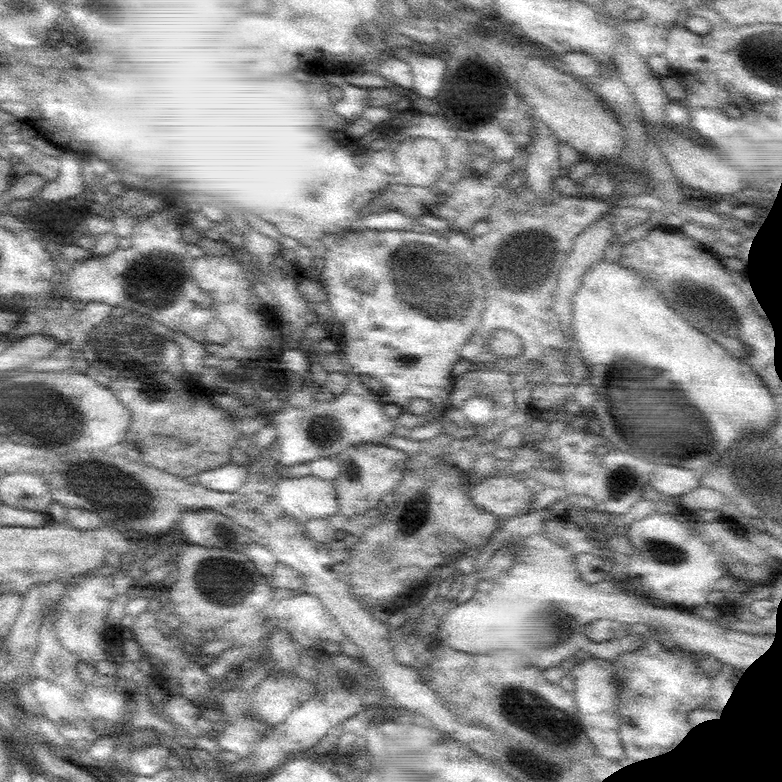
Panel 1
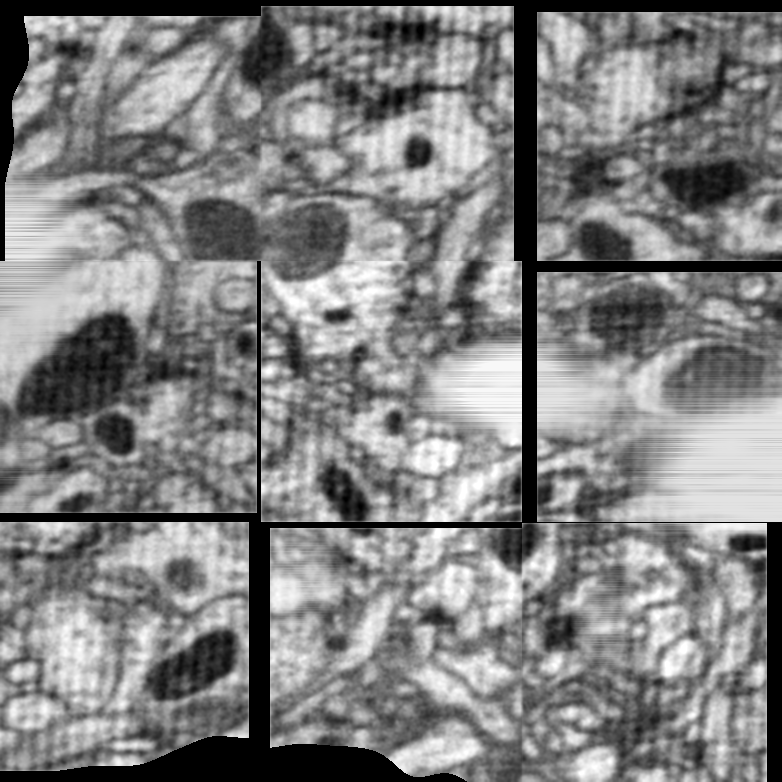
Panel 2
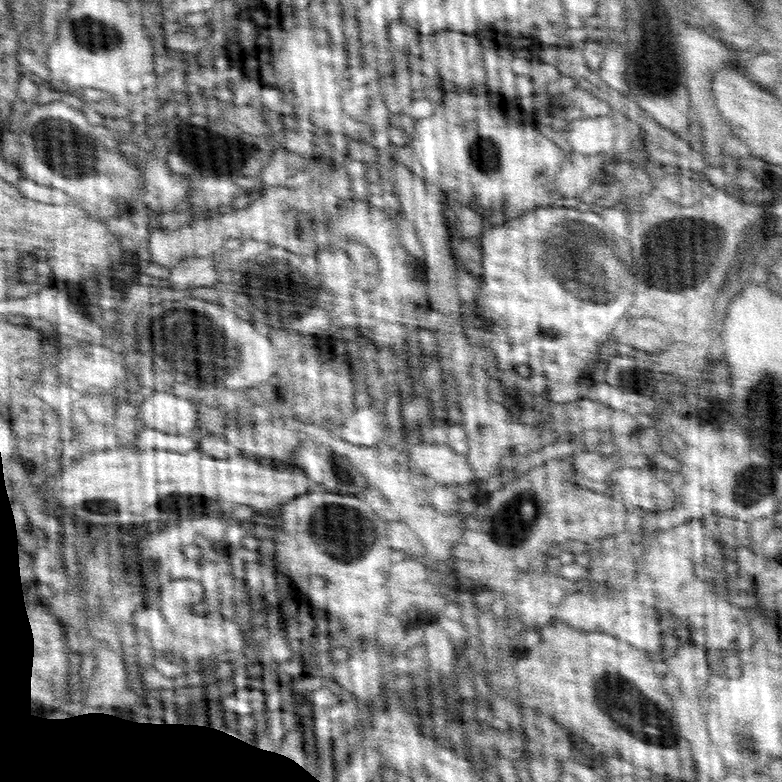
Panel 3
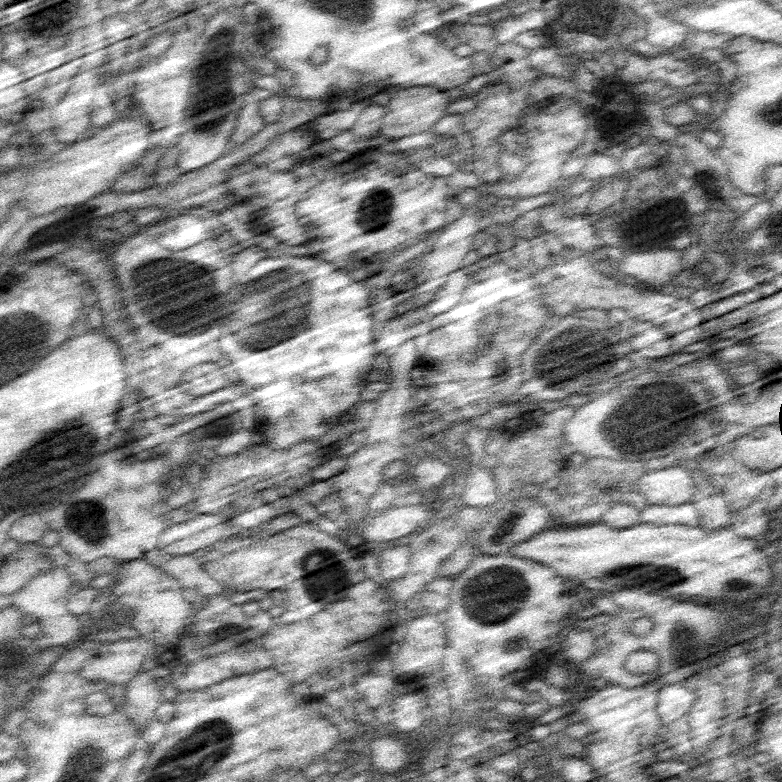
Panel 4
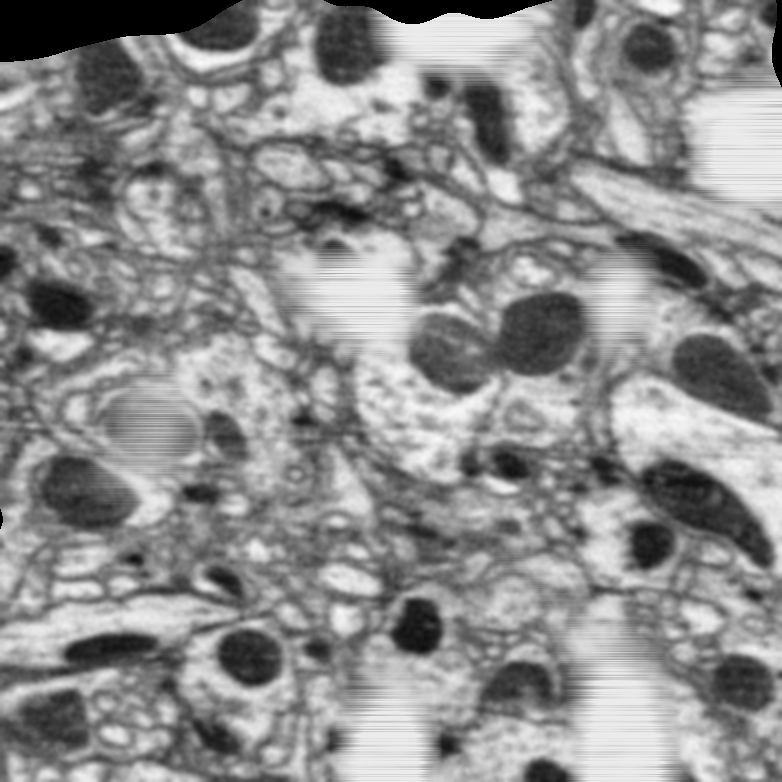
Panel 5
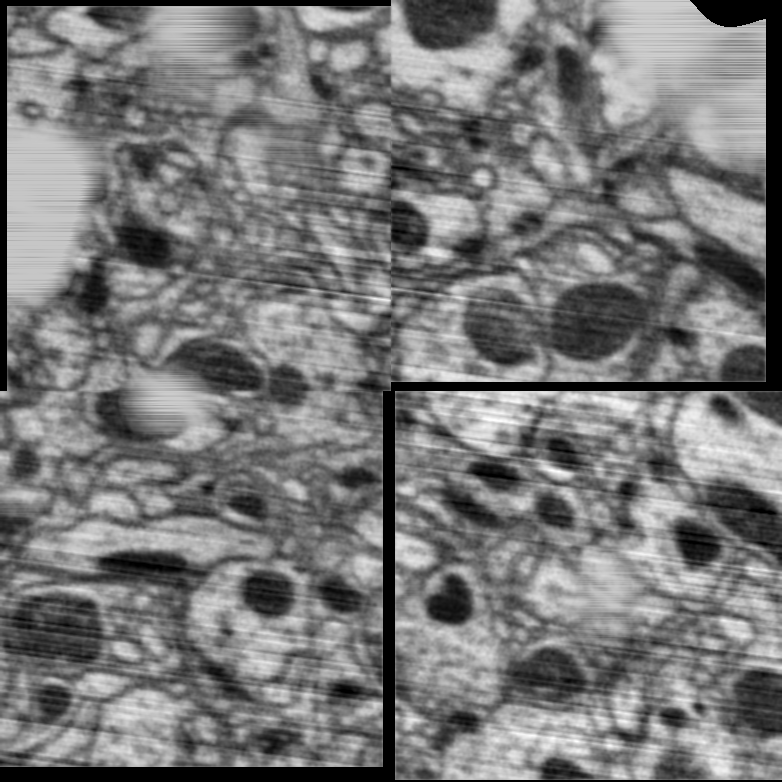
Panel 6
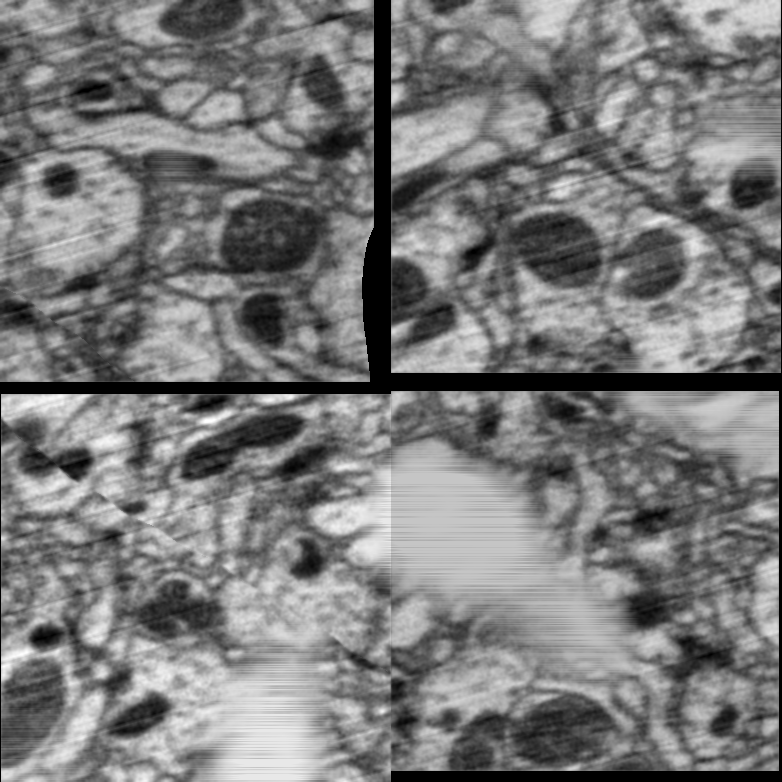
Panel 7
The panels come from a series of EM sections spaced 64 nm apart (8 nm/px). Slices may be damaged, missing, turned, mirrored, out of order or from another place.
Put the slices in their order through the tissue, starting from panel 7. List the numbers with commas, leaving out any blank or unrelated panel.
7, 6, 5, 4, 3, 2, 1

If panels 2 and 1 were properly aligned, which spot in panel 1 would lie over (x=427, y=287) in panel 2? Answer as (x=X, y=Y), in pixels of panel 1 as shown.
(x=316, y=330)

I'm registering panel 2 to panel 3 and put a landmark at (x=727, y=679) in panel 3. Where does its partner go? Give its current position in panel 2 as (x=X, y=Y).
(x=106, y=625)

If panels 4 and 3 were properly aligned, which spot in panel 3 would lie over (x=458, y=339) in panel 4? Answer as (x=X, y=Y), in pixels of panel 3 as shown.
(x=396, y=280)

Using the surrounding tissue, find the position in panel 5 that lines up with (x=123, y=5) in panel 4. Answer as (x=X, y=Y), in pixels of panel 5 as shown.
(x=571, y=38)

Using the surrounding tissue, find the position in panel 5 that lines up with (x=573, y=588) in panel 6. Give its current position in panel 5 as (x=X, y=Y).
(x=536, y=598)

